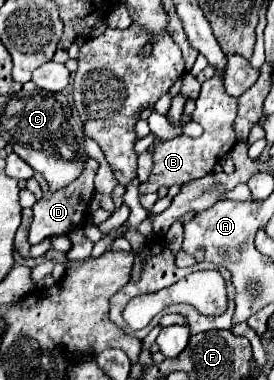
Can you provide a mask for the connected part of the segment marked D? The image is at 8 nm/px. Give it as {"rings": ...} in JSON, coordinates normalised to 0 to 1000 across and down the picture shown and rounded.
{"rings":[[[318,416],[310,442],[288,458],[288,468],[266,474],[259,484],[245,484],[237,495],[223,495],[215,505],[186,505],[186,495],[172,495],[172,479],[157,468],[142,474],[142,484],[157,489],[157,516],[120,542],[120,589],[113,589],[113,605],[106,605],[106,642],[142,642],[157,626],[179,626],[179,621],[252,616],[266,600],[303,595],[318,584],[325,532],[347,511],[339,468],[347,468],[354,442],[361,442],[361,426],[339,421],[339,416]]]}

